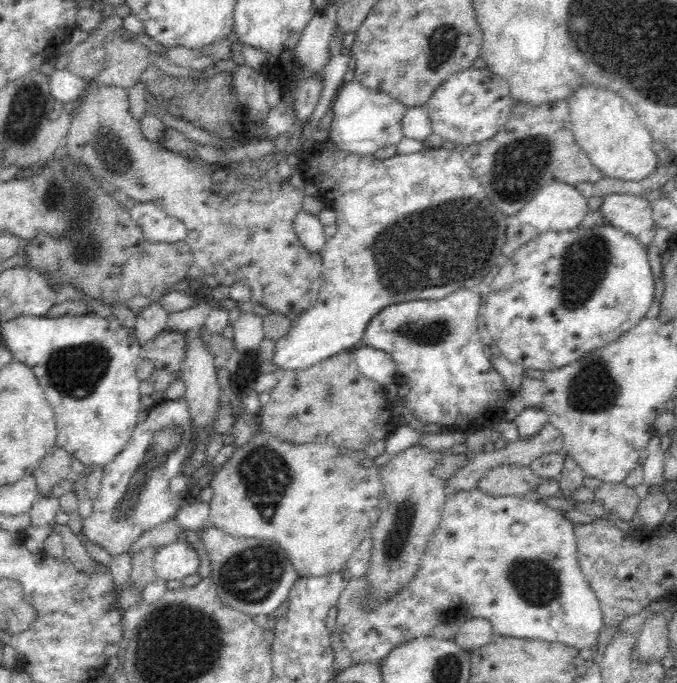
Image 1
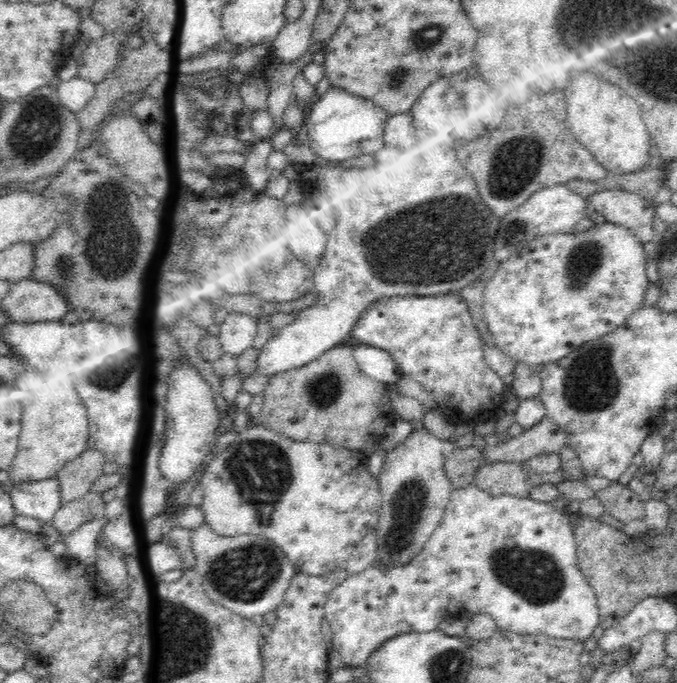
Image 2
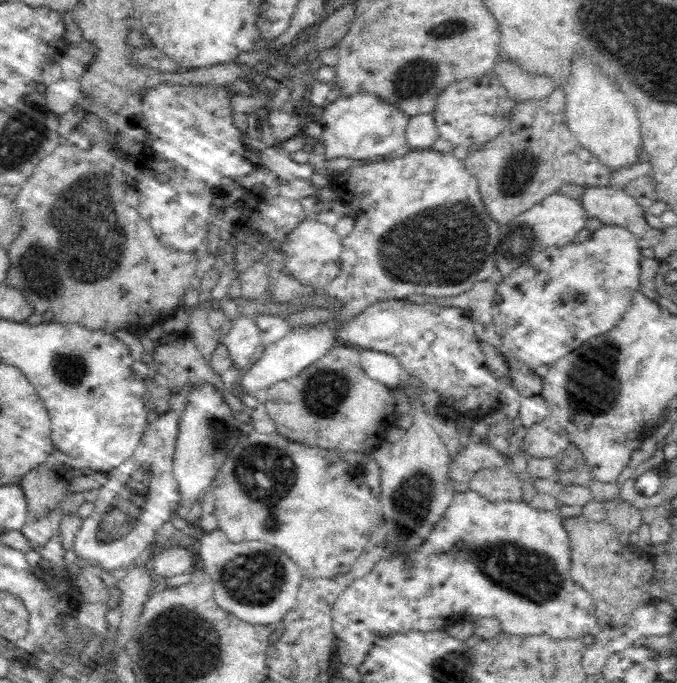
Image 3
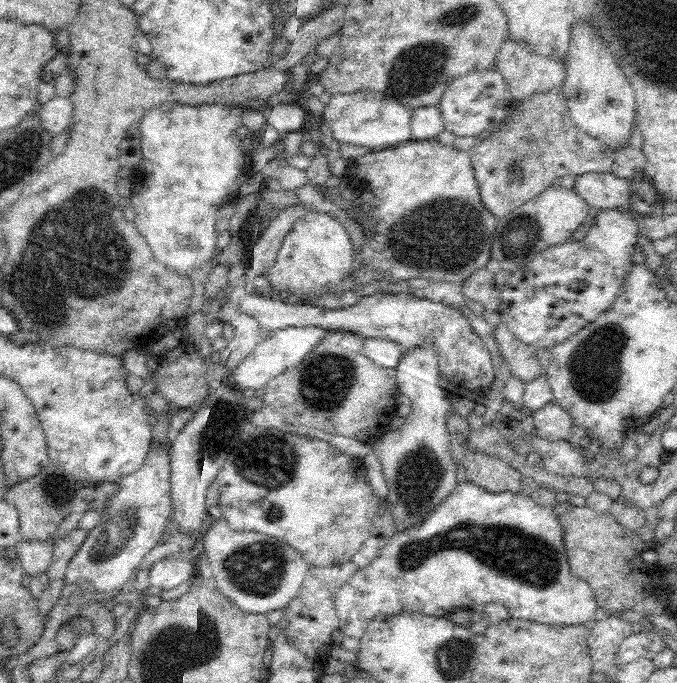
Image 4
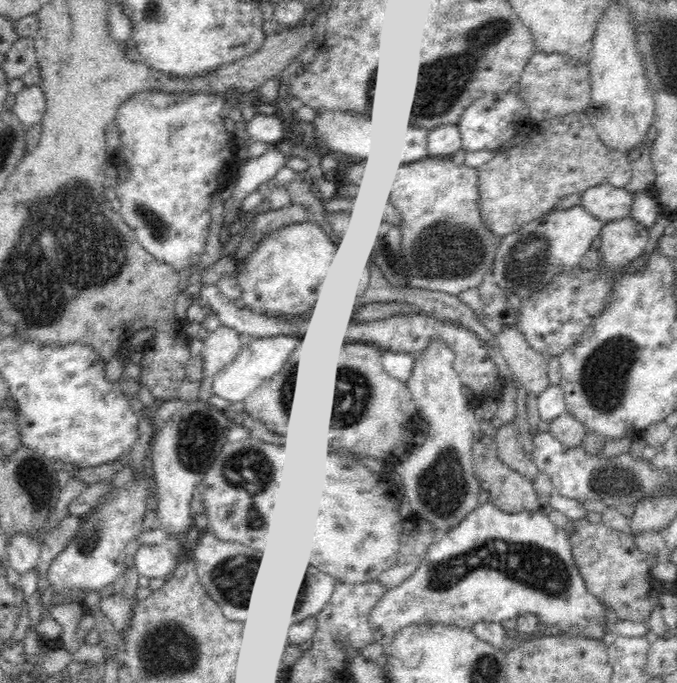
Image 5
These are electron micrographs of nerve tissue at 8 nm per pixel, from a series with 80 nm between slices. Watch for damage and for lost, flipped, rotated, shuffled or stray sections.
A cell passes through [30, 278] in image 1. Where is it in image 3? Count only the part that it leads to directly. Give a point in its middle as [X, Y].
[1, 302]

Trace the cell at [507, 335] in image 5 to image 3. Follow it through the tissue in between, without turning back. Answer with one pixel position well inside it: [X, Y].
[523, 376]

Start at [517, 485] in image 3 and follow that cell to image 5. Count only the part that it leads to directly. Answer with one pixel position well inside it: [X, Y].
[506, 489]

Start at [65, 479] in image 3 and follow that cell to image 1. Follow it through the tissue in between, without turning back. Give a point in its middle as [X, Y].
[56, 466]

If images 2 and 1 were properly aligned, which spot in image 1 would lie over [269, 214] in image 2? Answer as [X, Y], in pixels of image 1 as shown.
[289, 210]

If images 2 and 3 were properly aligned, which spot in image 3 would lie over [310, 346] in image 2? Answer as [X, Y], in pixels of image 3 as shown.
[314, 349]

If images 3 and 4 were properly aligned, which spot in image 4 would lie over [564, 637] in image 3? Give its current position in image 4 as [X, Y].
[566, 625]

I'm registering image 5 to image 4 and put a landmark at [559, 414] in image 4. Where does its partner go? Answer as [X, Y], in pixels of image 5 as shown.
[570, 428]

